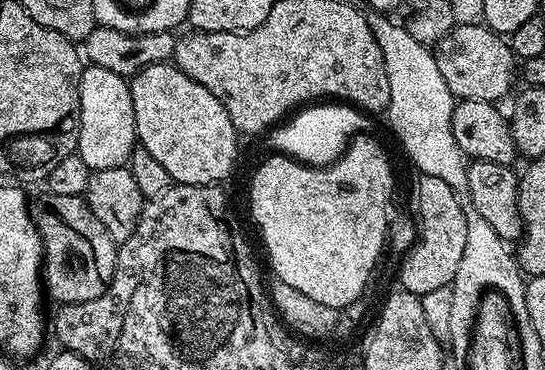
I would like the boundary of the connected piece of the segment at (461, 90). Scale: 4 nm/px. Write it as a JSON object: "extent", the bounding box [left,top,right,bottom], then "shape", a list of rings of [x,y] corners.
{"extent":[433,22,519,102],"shape":[[[482,22],[459,23],[443,40],[438,41],[433,54],[448,90],[458,100],[502,102],[510,91],[515,91],[514,76],[516,80],[519,61],[509,43],[501,35],[491,32]]]}

